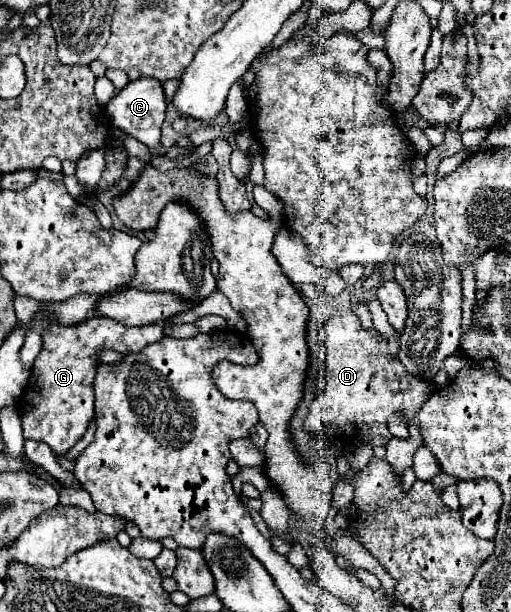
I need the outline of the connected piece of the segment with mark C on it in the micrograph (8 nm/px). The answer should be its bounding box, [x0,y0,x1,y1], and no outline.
[106,78,166,148]

